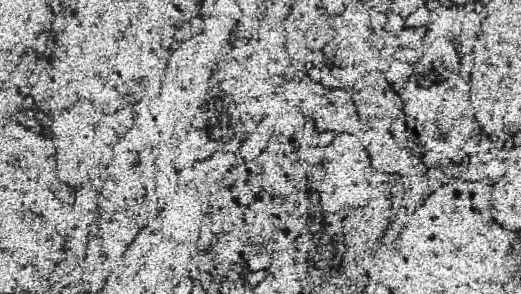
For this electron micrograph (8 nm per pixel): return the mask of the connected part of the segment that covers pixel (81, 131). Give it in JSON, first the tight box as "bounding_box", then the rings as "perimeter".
{"bounding_box":[50,101,134,199],"perimeter":[[[76,101],[70,105],[62,115],[50,119],[50,135],[56,141],[56,177],[58,183],[74,189],[76,193],[92,195],[94,199],[100,197],[102,185],[106,181],[106,165],[114,159],[112,147],[120,139],[120,135],[132,125],[134,111],[130,107],[116,109],[114,113],[102,115],[86,101]]]}

